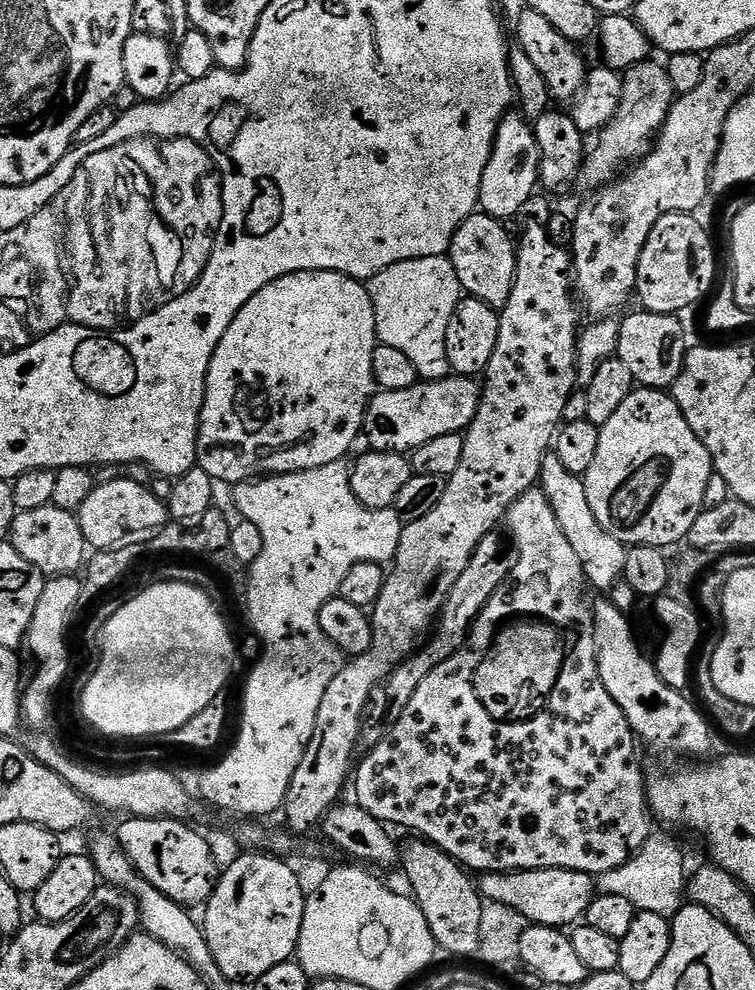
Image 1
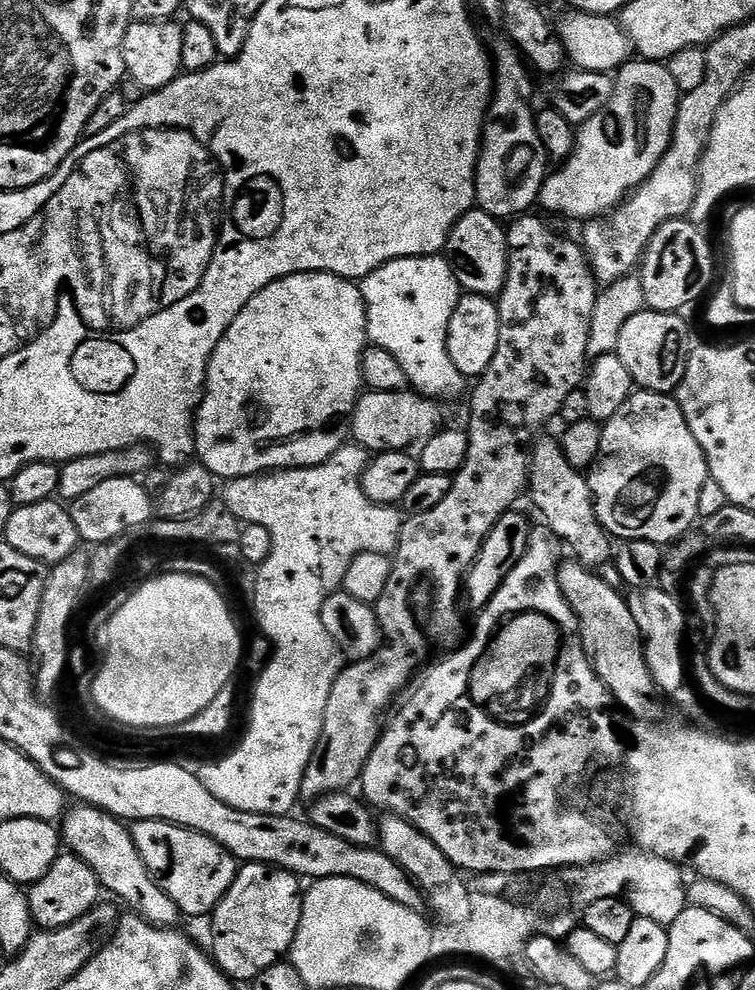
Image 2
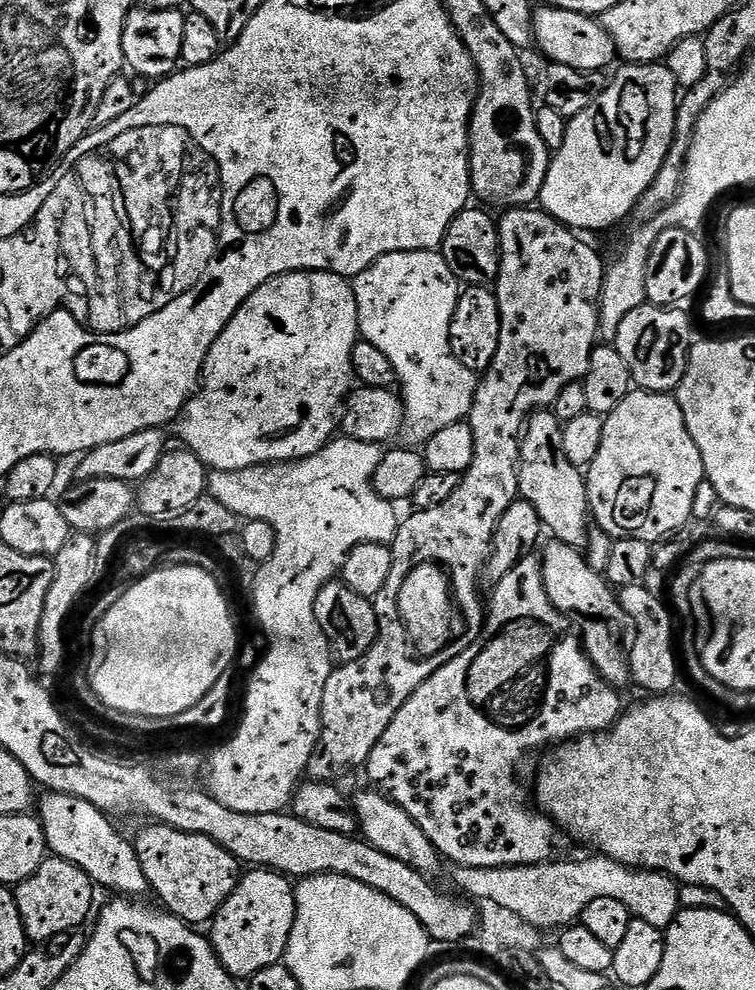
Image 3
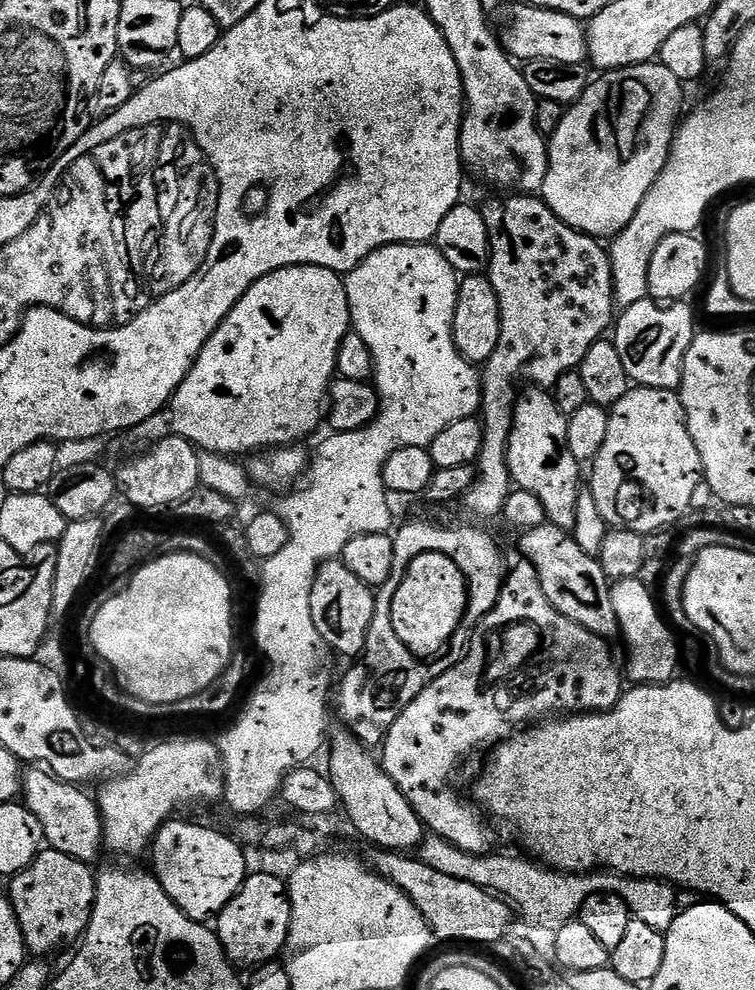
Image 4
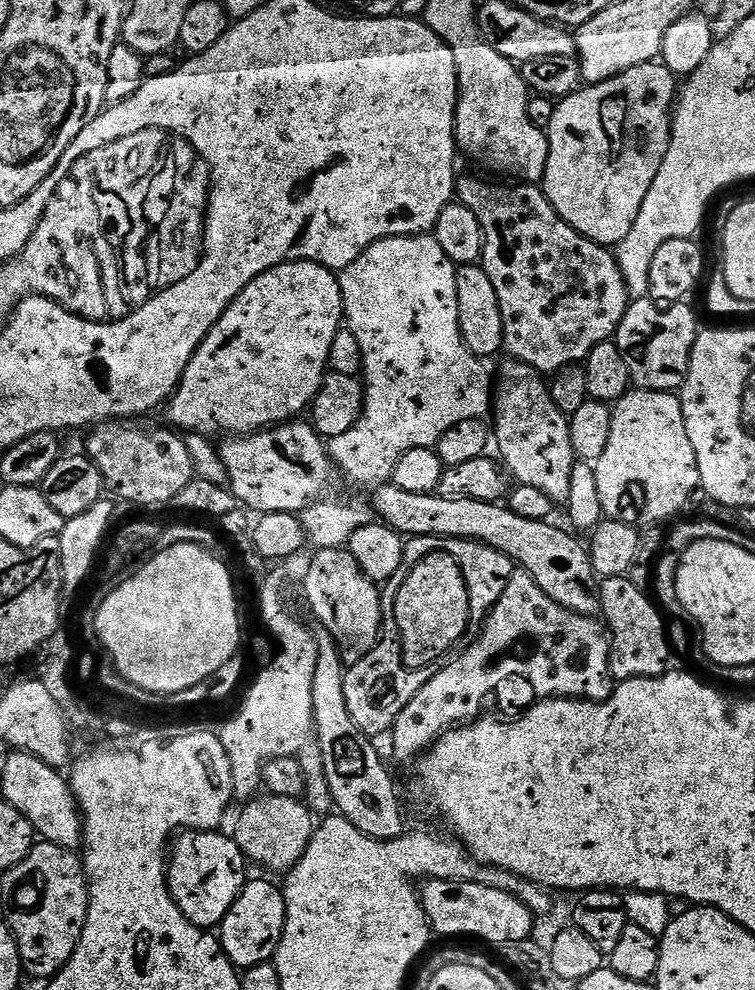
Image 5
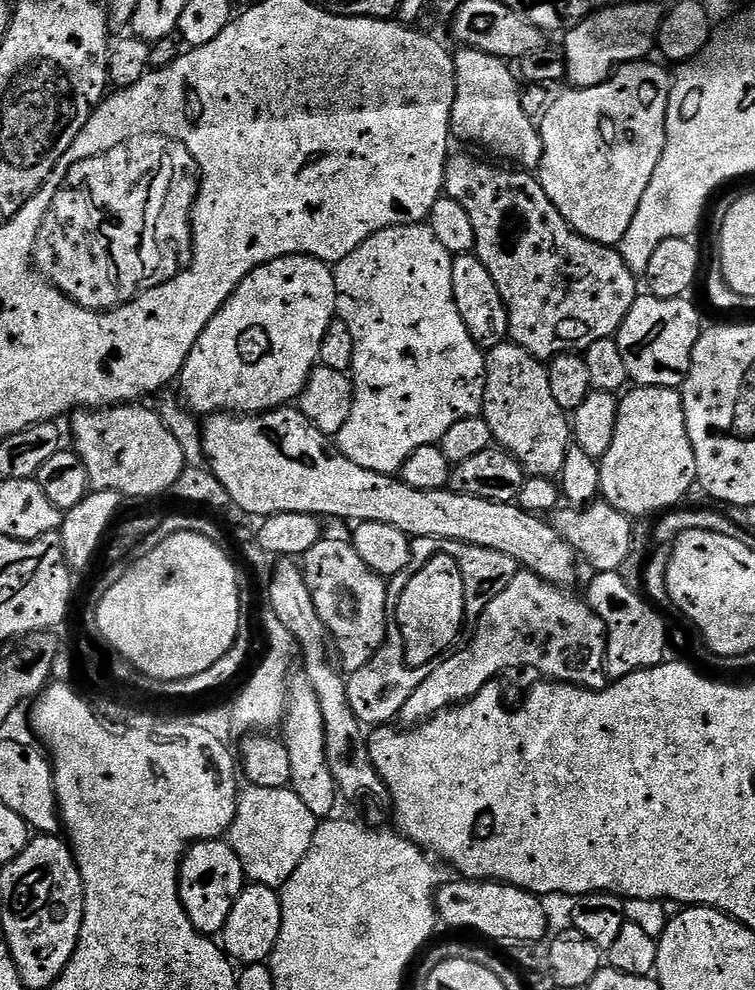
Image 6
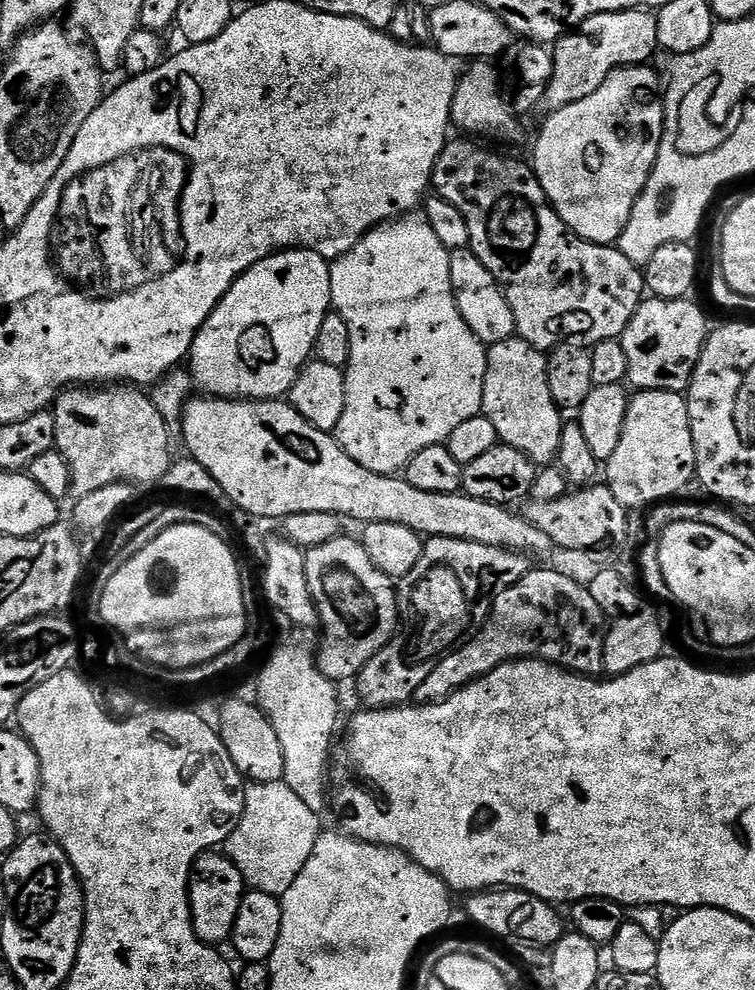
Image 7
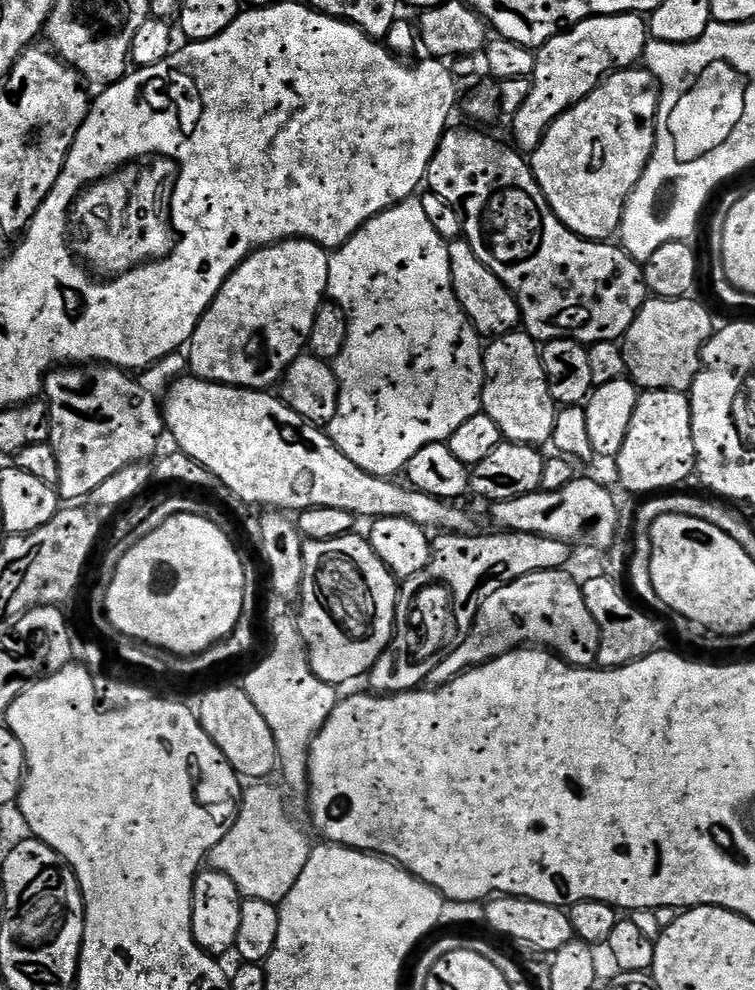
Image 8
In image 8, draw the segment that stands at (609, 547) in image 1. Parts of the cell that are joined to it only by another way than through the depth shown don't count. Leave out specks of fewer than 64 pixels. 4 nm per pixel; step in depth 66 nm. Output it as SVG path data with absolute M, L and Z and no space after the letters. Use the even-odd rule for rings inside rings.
M523 330L495 337L485 347L484 393L480 402L482 411L490 418L494 418L494 426L498 426L504 440L513 440L516 444L544 446L551 441L554 434L554 418L558 411L558 405L554 402L554 398L550 394L550 386L546 382L546 370L542 366L540 357L541 351L541 345Z

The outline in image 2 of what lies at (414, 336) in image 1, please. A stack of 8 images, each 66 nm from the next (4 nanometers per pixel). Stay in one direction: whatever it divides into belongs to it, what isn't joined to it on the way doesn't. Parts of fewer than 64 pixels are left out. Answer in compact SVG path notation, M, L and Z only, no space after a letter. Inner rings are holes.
M443 255L391 260L365 276L358 287L366 306L369 341L377 348L390 350L390 354L402 362L409 385L419 395L437 401L462 395L466 378L458 366L450 362L446 346L450 318L458 306L462 289Z

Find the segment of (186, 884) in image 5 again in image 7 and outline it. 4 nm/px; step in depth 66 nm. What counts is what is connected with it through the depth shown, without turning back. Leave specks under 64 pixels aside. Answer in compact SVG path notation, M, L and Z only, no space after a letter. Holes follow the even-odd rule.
M213 850L196 859L192 865L192 878L188 881L188 905L192 911L192 928L198 939L213 946L220 946L223 940L224 943L231 941L238 906L242 906L245 891L242 874L227 855Z

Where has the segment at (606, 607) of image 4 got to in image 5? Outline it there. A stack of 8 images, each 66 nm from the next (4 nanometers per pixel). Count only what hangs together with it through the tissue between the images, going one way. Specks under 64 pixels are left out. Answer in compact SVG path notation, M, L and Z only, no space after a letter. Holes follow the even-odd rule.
M391 482L381 484L375 489L374 504L381 521L393 528L395 532L405 537L413 536L439 536L444 540L475 540L478 544L485 544L502 554L506 554L523 571L529 572L538 582L542 591L554 602L558 602L563 608L569 608L583 616L595 617L600 612L600 597L598 595L598 577L592 569L592 557L589 549L584 548L575 540L577 537L571 531L563 532L555 528L548 520L531 520L522 518L511 512L503 503L487 504L481 500L455 500L454 498L442 498L438 494L423 492L422 494L410 494L410 490L402 490Z

